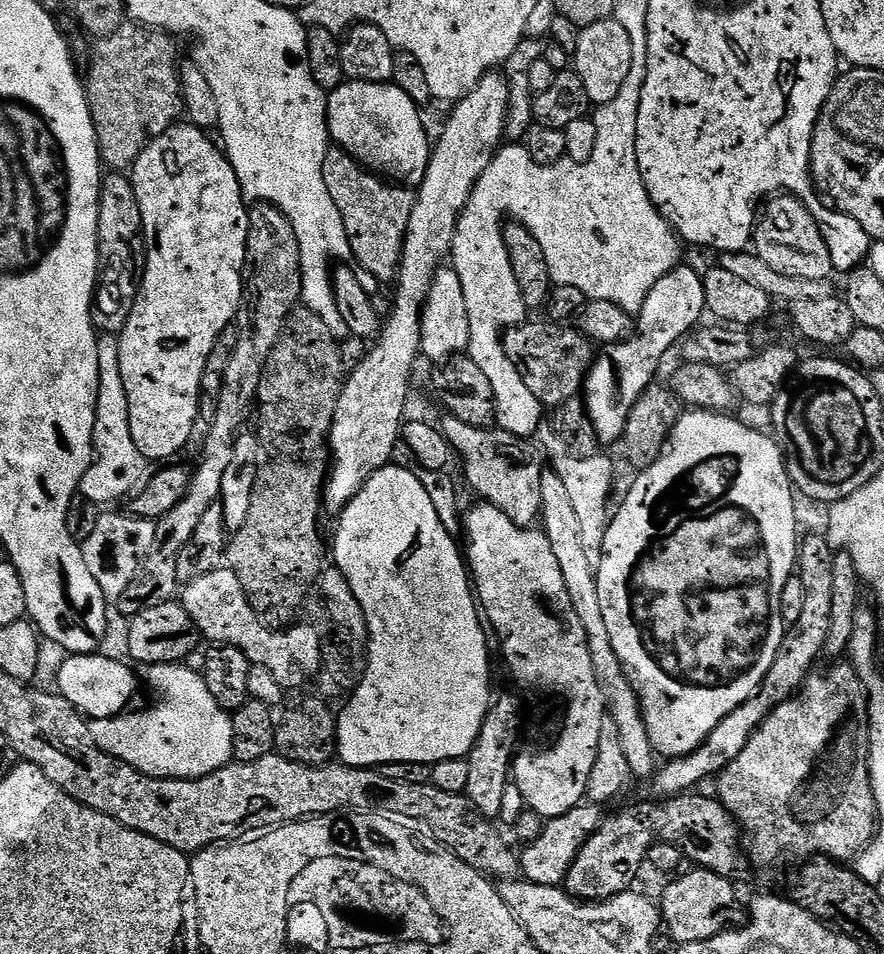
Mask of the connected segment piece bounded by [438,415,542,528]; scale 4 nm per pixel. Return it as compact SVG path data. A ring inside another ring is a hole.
M450 415L443 417L444 421L438 424L440 432L448 441L448 446L456 456L460 455L460 460L464 463L464 476L468 479L468 484L480 495L479 499L485 504L492 504L510 522L514 522L520 528L533 527L540 520L540 507L542 506L542 465L528 453L528 448L523 439L512 436L508 432L499 430L481 430L466 426L458 418Z

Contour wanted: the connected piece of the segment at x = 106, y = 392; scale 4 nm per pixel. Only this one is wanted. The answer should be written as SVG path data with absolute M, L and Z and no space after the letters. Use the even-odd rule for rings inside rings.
M104 334L96 341L98 346L98 402L92 435L92 464L80 483L79 495L92 504L108 504L111 500L124 500L138 478L146 473L144 455L134 446L130 434L126 388L122 386L122 374L118 366L120 341L115 335Z

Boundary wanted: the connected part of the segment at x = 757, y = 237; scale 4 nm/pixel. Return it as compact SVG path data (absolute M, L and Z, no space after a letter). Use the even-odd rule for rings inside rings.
M777 194L763 205L754 229L754 252L770 270L790 278L828 280L834 272L818 222L802 201L787 194Z

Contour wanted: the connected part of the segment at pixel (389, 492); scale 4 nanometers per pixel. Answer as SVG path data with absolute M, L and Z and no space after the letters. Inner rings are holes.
M379 468L366 482L366 486L362 486L357 496L346 505L343 512L339 513L338 520L340 525L336 528L336 541L333 544L331 541L330 544L330 556L331 559L332 556L336 559L333 560L334 566L346 578L350 590L354 590L354 598L358 598L358 606L362 606L362 614L366 614L368 623L368 669L349 695L353 696L349 698L348 705L338 712L336 756L339 763L347 764L350 768L375 769L390 762L422 762L434 765L443 760L465 759L482 730L484 720L494 703L494 695L492 696L492 668L488 665L488 640L484 637L486 628L482 623L482 612L470 583L470 573L462 555L461 545L452 539L446 527L442 526L429 495L412 468Z

